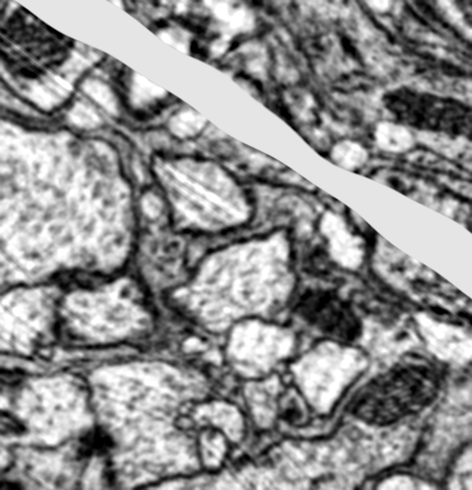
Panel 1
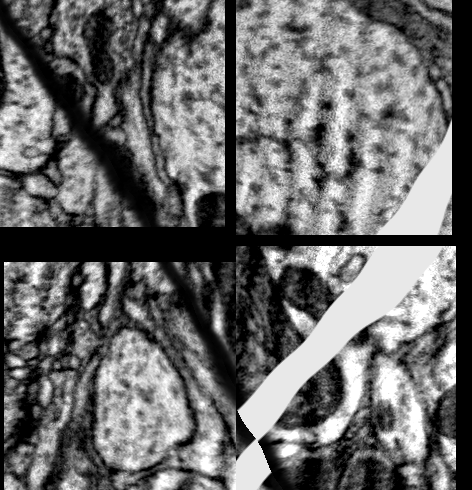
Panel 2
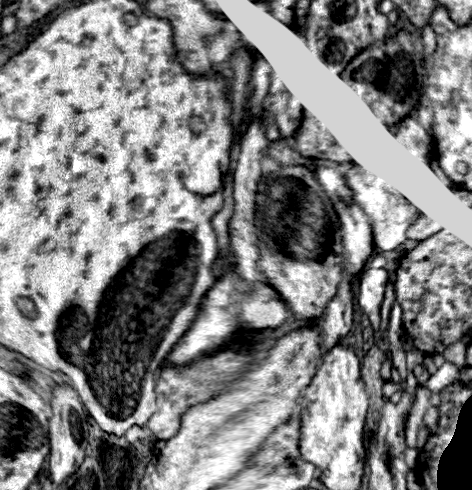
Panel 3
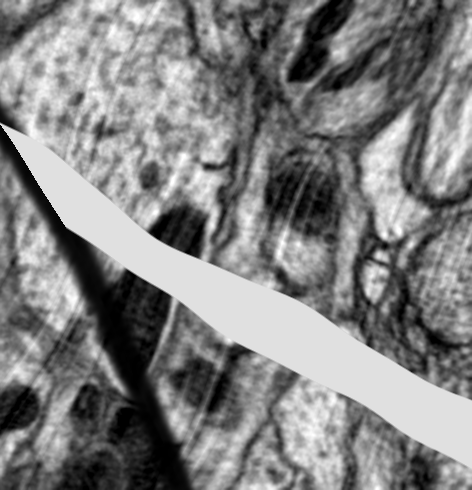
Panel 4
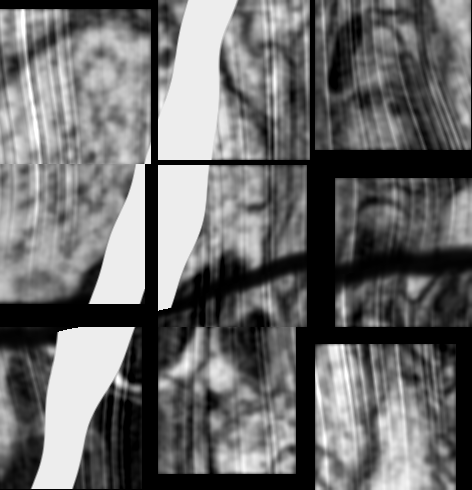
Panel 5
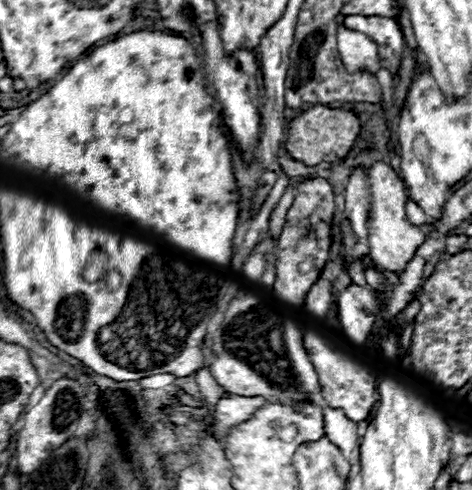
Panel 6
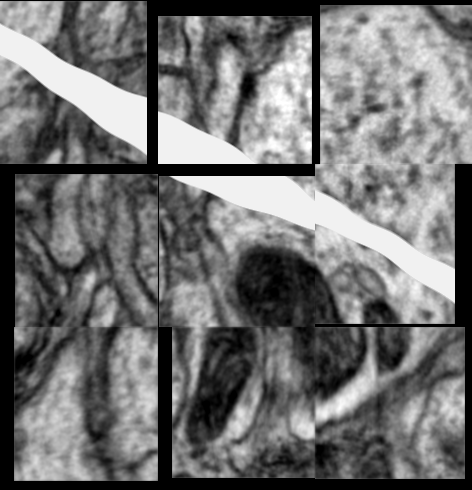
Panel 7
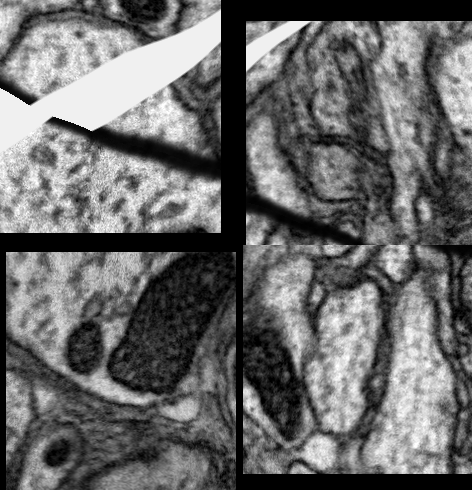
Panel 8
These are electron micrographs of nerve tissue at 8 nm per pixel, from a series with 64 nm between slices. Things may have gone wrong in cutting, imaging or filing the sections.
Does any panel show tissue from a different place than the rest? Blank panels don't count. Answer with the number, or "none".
1

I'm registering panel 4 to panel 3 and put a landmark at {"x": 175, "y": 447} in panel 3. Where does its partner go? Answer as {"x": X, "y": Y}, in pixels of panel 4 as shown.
{"x": 187, "y": 450}

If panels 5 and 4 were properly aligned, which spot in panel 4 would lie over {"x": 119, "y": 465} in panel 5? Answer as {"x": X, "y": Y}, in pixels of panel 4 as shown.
{"x": 139, "y": 475}

